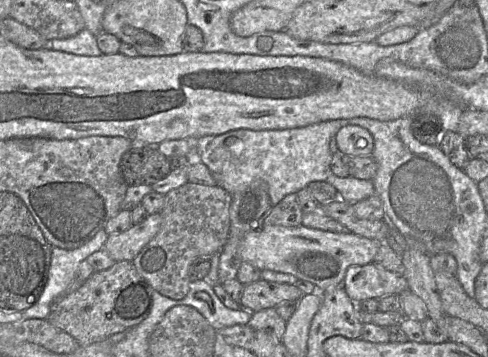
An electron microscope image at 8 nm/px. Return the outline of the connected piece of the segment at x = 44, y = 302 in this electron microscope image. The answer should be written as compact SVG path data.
M104 230L76 249L52 248L47 281L37 302L23 311L23 319L47 319L52 304L59 298L77 290L84 281L77 277L77 270L88 256L102 250L108 239Z

